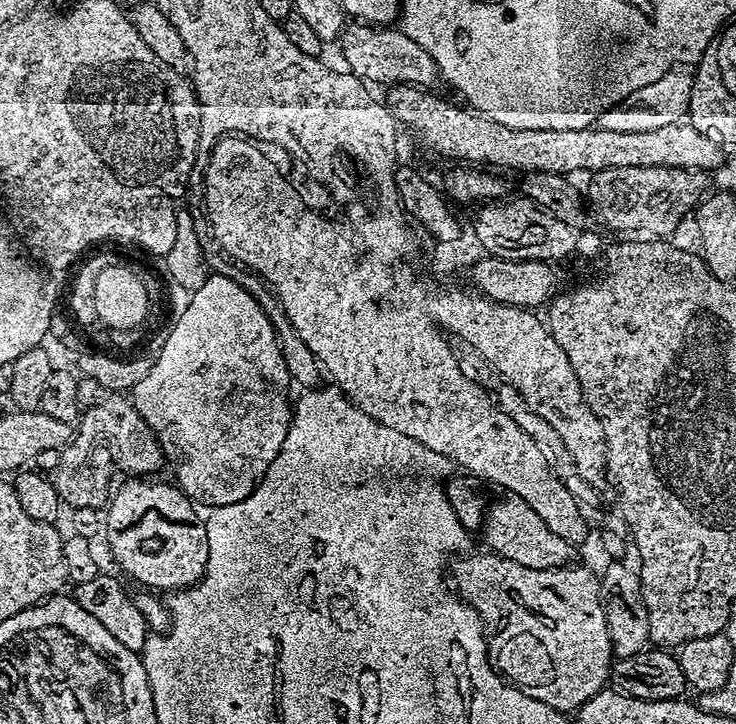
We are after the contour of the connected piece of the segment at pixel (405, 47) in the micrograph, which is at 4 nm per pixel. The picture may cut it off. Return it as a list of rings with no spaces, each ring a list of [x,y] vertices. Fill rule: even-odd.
[[[352,20],[346,24],[342,33],[340,33],[338,39],[339,46],[346,62],[345,67],[353,76],[357,76],[367,83],[375,84],[374,82],[378,82],[384,84],[383,86],[413,84],[423,88],[432,88],[435,87],[435,83],[439,83],[439,72],[434,58],[430,57],[429,52],[425,50],[423,44],[414,42],[399,27],[371,25],[365,21]]]

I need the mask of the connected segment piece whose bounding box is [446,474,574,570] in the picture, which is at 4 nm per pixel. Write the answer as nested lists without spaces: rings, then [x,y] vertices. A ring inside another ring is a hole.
[[[456,474],[447,481],[446,491],[454,514],[458,514],[458,522],[462,522],[462,526],[472,534],[476,534],[480,528],[481,534],[484,535],[484,544],[488,547],[485,549],[489,553],[506,558],[510,562],[518,562],[518,566],[526,566],[530,570],[567,568],[573,563],[574,546],[566,542],[566,538],[558,538],[558,534],[554,534],[554,530],[550,530],[550,526],[546,526],[546,522],[542,522],[542,518],[538,518],[538,514],[534,514],[534,510],[526,506],[526,501],[514,494],[514,490],[506,490],[506,486],[486,482],[471,474]]]

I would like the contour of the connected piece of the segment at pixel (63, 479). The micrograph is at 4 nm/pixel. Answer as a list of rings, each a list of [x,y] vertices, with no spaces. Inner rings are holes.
[[[120,394],[109,395],[108,401],[102,406],[83,409],[82,415],[75,425],[72,433],[72,440],[64,445],[61,454],[61,461],[55,472],[51,473],[50,479],[54,490],[58,490],[61,501],[65,505],[69,504],[69,509],[75,510],[80,507],[90,507],[97,510],[103,509],[110,499],[110,487],[108,483],[112,480],[115,472],[128,472],[132,478],[148,478],[161,467],[165,467],[164,452],[160,449],[158,438],[146,426],[142,414],[133,406],[131,399],[125,398]]]

